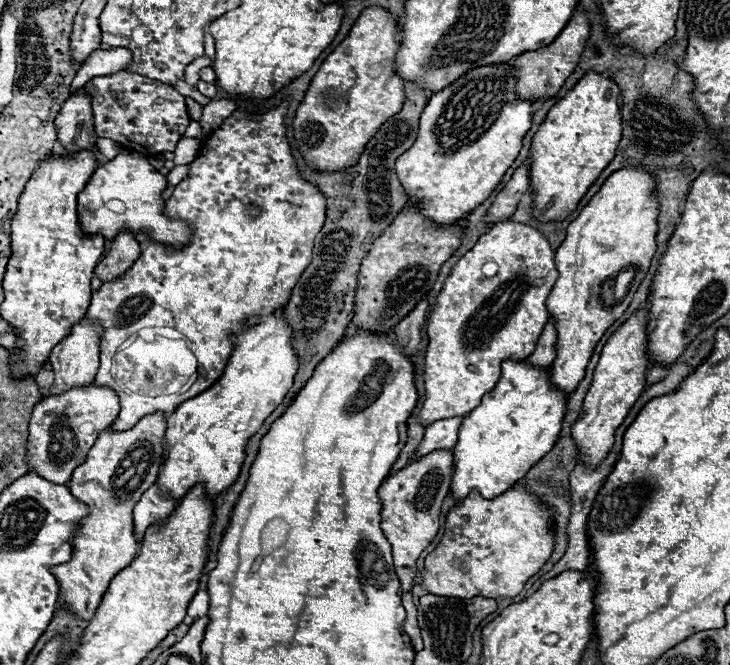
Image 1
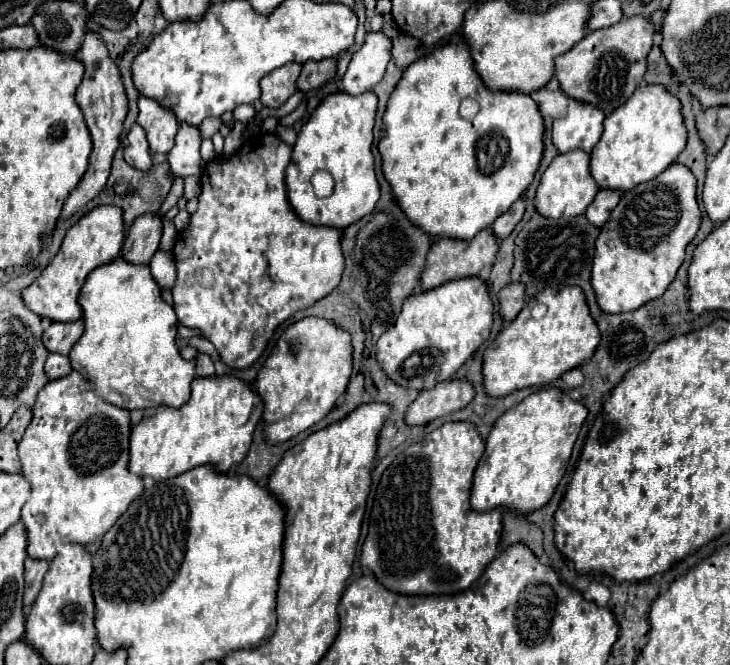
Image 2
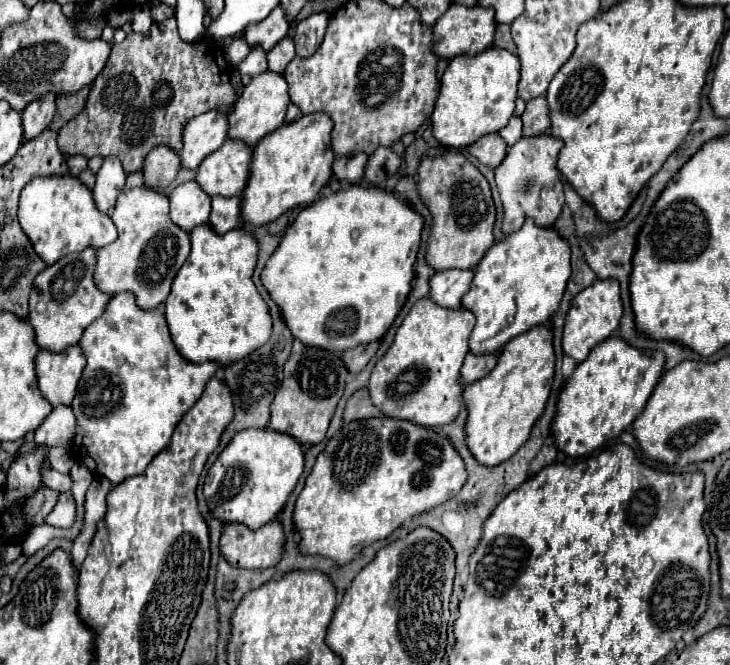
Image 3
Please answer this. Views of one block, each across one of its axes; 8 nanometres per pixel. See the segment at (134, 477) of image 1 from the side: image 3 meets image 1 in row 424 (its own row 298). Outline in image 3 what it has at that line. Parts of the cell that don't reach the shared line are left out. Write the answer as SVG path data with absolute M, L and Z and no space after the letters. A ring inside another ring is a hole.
M144 186L132 188L118 196L110 218L118 228L118 240L96 252L94 280L98 290L110 296L132 292L142 310L160 306L170 294L176 272L190 254L188 232L176 228L168 218L168 196L156 190L144 190Z

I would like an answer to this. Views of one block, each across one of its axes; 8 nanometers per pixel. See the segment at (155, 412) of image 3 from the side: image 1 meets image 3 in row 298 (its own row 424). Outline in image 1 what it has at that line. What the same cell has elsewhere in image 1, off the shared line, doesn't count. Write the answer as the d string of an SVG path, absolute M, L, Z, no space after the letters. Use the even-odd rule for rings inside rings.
M288 102L264 114L252 116L244 110L236 110L204 142L198 158L190 164L188 176L174 188L174 194L166 200L164 208L166 216L190 222L194 234L186 248L172 250L152 242L146 238L146 234L136 234L142 254L134 266L120 276L120 280L104 282L98 292L92 292L92 302L86 316L102 326L100 370L96 374L96 384L112 388L122 406L118 418L110 424L112 430L124 432L148 414L170 414L184 400L208 390L224 372L224 366L234 350L234 336L238 336L244 330L244 324L250 324L250 320L258 320L260 316L268 316L282 308L288 302L300 272L310 264L314 238L324 226L326 218L326 198L312 184L308 184L294 166L284 128L286 106ZM146 326L170 326L186 337L184 340L170 340L158 336L156 342L148 344L142 338L136 338L136 332ZM124 392L146 396L140 396L138 400L126 396Z

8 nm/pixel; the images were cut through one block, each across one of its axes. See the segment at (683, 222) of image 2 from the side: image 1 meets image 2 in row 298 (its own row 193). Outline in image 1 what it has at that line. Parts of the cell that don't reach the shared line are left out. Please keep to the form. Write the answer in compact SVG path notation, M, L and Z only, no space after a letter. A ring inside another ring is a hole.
M644 166L614 172L580 216L570 222L566 238L556 250L554 264L560 276L546 300L546 308L558 332L556 360L550 366L550 380L556 384L556 390L564 394L572 394L578 388L596 344L624 314L650 268L658 230L658 202L654 192L654 176L646 172ZM626 270L634 270L634 278L628 284L624 298L614 302L616 276Z

